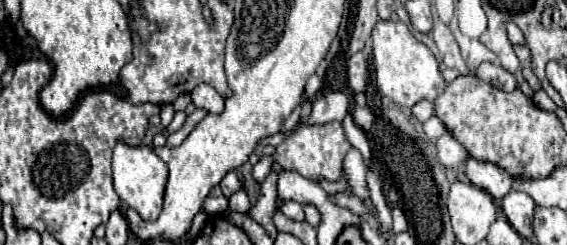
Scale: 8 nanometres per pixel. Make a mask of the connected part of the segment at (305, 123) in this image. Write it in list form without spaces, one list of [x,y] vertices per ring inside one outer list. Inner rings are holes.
[[[305,100],[305,106],[301,108],[301,120],[299,120],[299,128],[293,130],[273,152],[273,160],[289,172],[299,172],[303,178],[307,180],[329,180],[335,182],[341,176],[341,166],[343,166],[343,158],[349,152],[351,144],[345,138],[343,126],[341,122],[327,122],[327,124],[309,124],[309,114],[313,110],[313,102]]]

